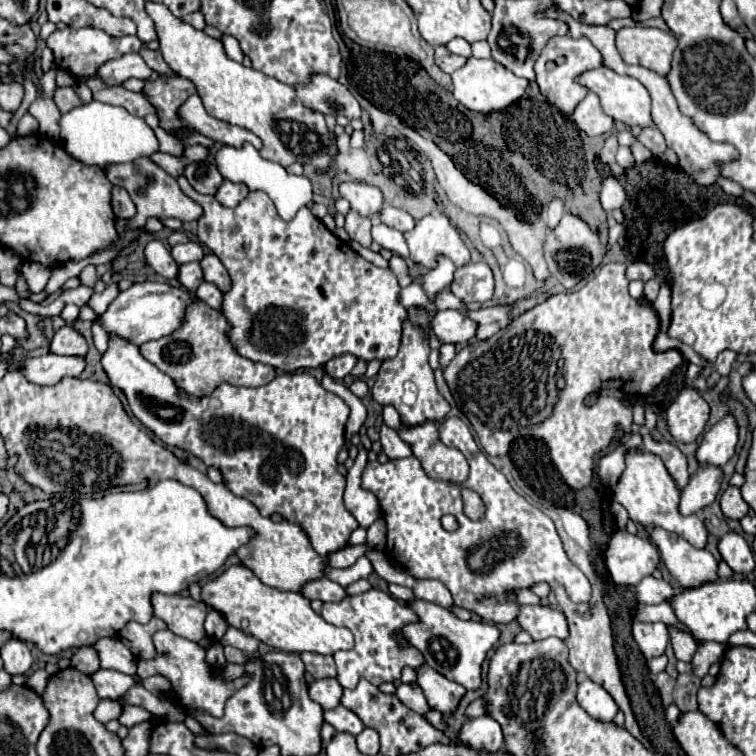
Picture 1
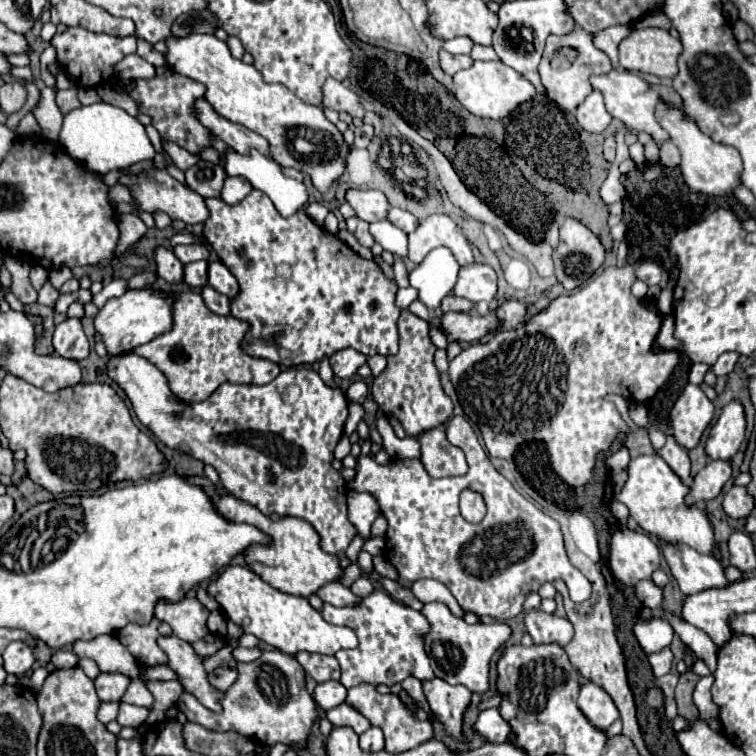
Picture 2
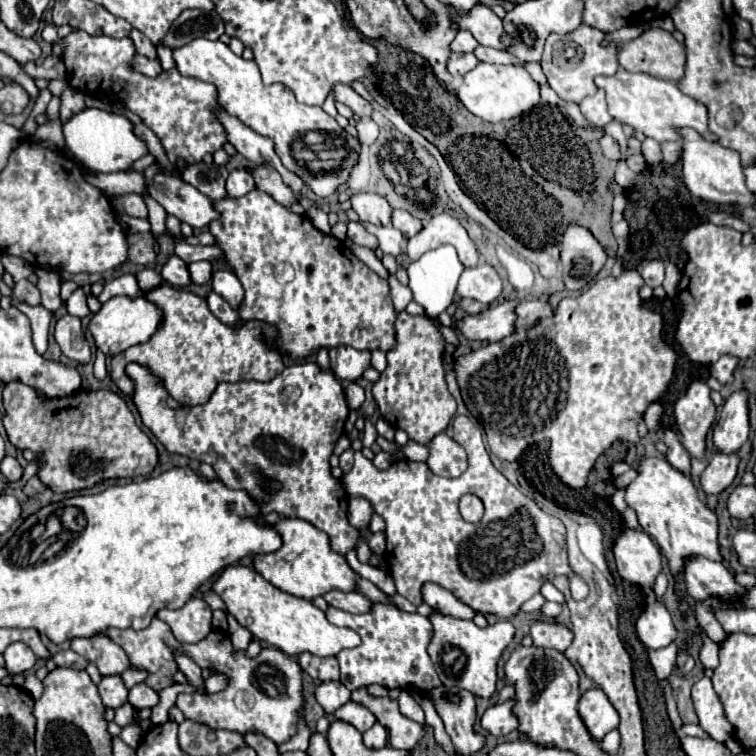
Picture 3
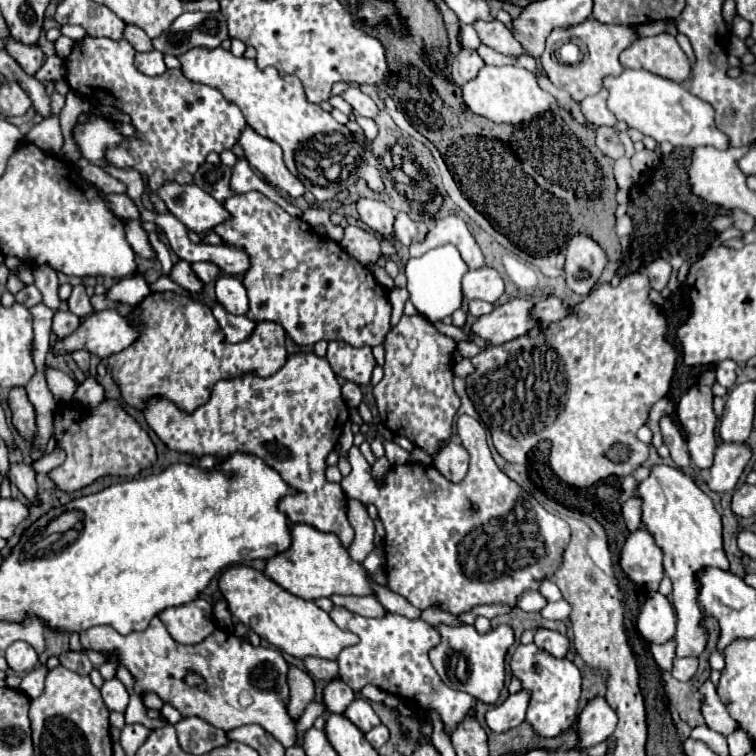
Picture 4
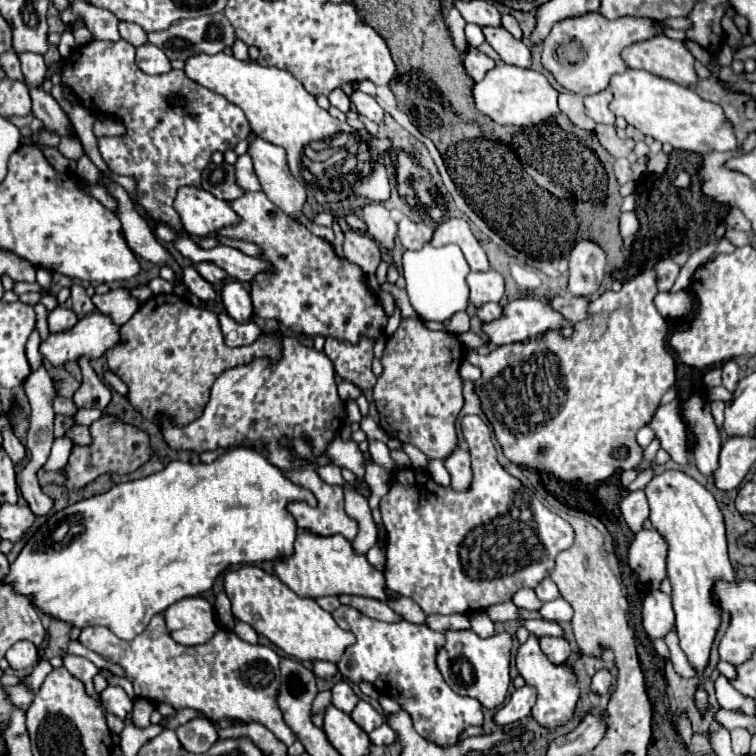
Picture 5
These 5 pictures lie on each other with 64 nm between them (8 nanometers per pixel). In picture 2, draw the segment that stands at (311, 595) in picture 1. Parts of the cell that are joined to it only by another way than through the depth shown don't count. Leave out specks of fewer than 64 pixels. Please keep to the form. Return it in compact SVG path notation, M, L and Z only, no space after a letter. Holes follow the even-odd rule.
M324 584L324 588L320 588L320 592L316 592L316 596L320 596L324 602L334 604L334 606L354 606L360 600L342 584Z

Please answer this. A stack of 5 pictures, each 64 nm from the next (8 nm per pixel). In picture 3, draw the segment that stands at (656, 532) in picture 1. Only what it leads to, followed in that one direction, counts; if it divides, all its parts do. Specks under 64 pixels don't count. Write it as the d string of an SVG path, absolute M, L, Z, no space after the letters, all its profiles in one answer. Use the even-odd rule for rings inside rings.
M688 556L684 560L682 582L694 600L718 596L730 602L744 592L744 588L734 582L732 572L724 564L702 556Z

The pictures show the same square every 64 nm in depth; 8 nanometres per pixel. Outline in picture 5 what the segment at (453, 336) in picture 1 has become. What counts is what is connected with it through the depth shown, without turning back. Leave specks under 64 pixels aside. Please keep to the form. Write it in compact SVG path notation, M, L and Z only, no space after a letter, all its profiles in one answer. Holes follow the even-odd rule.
M536 298L512 300L504 306L504 316L500 316L500 320L482 324L482 332L494 346L522 342L552 328L558 328L560 334L570 336L572 322L564 320L546 302Z

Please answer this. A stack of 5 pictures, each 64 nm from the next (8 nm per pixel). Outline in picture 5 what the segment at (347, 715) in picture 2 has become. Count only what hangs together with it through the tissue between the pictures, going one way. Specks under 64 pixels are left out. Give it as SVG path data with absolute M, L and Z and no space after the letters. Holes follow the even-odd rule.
M360 700L356 704L356 708L350 712L350 718L364 730L364 732L372 732L374 726L380 726L384 724L384 718L380 722L380 714L374 712L374 708L366 702L366 700Z

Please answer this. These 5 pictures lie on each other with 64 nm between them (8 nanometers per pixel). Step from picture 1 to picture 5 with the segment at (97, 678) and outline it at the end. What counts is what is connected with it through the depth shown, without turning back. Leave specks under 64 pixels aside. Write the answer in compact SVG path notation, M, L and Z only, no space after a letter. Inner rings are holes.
M108 684L108 686L100 692L100 698L102 698L104 710L116 714L116 716L122 718L122 720L124 720L124 716L126 716L126 714L130 712L130 708L132 708L132 702L130 702L128 694L126 694L120 686Z

